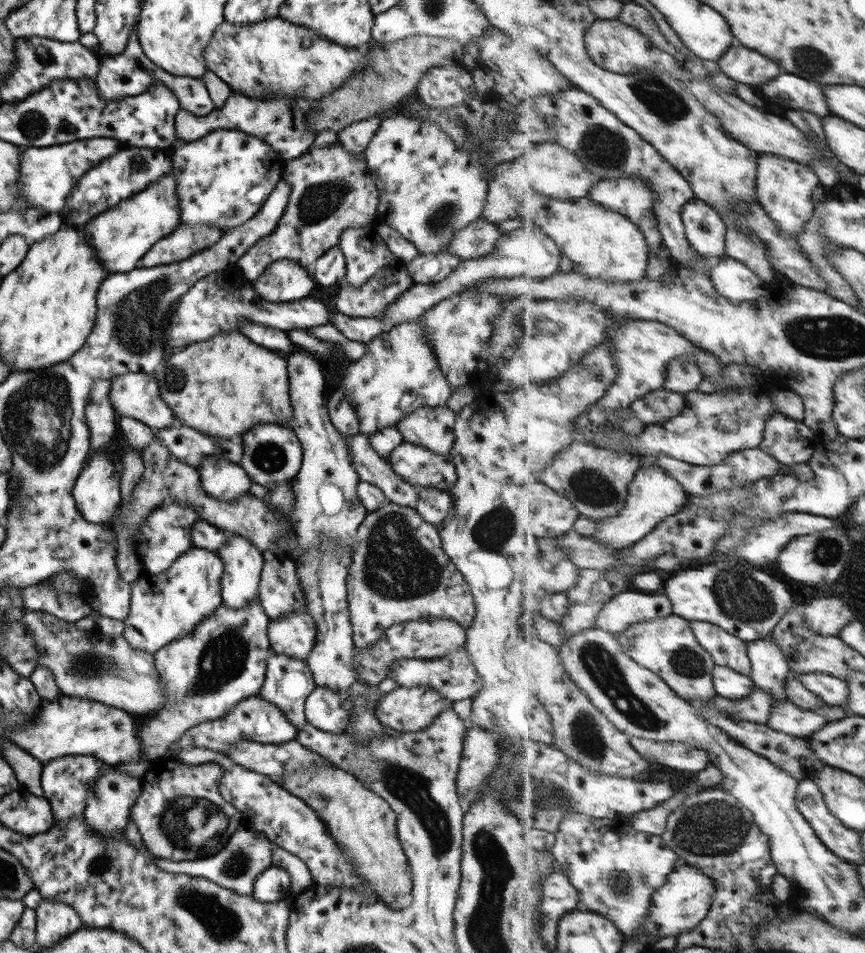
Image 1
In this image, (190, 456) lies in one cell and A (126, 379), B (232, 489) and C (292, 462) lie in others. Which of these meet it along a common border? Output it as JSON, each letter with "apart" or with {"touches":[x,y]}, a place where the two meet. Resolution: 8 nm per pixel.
{"A":{"touches":[166,427]},"B":{"touches":[206,455]},"C":{"touches":[241,453]}}

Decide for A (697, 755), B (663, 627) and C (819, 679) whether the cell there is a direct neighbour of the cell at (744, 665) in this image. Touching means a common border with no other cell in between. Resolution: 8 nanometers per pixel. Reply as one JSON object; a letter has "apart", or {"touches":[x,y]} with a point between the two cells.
{"A":"apart","B":{"touches":[701,643]},"C":"apart"}

